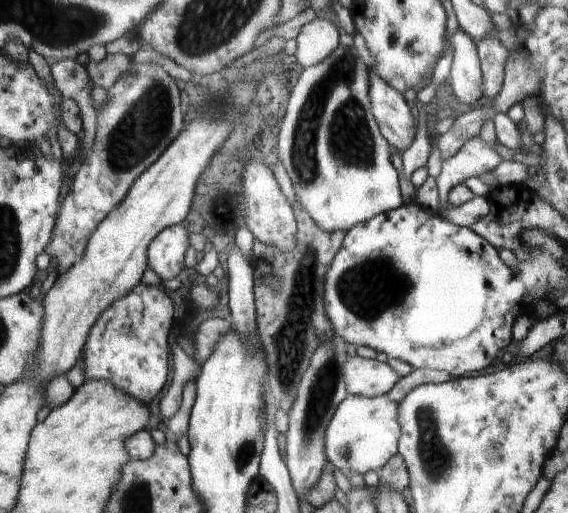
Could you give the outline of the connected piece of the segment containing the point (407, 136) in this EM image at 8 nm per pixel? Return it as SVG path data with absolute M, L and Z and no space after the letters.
M375 71L369 73L369 97L373 117L380 124L380 132L393 149L405 151L415 139L415 117L407 101L393 87L389 87Z

